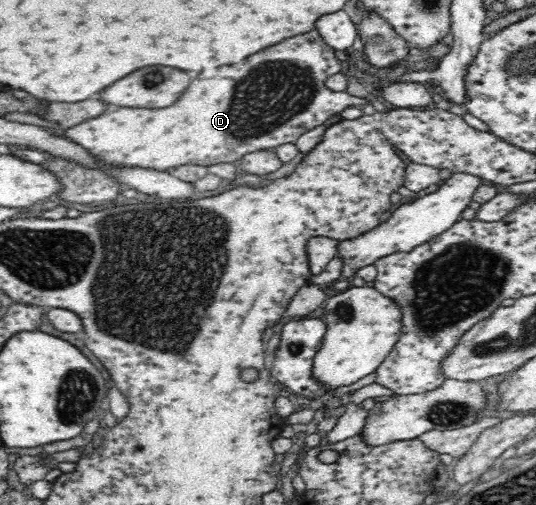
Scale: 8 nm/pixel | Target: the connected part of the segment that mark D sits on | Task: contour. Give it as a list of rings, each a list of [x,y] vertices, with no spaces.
[[[316,29],[308,34],[282,40],[280,44],[242,60],[240,64],[218,68],[214,72],[202,72],[198,78],[192,80],[188,92],[172,104],[172,108],[156,108],[156,110],[138,110],[138,108],[118,108],[112,114],[100,115],[76,126],[67,128],[64,139],[70,139],[76,146],[88,155],[89,163],[71,160],[71,157],[46,154],[41,163],[44,170],[60,180],[56,196],[66,202],[108,202],[114,200],[120,192],[114,192],[114,176],[106,176],[104,172],[96,170],[100,166],[118,166],[118,168],[154,168],[154,170],[168,170],[168,168],[183,167],[184,165],[212,166],[220,163],[233,163],[242,156],[258,150],[279,147],[281,144],[295,143],[304,132],[320,126],[334,114],[339,114],[350,106],[362,108],[371,104],[368,98],[354,97],[345,90],[334,93],[325,83],[329,76],[340,73],[341,61],[335,55],[335,50],[329,47]]]

